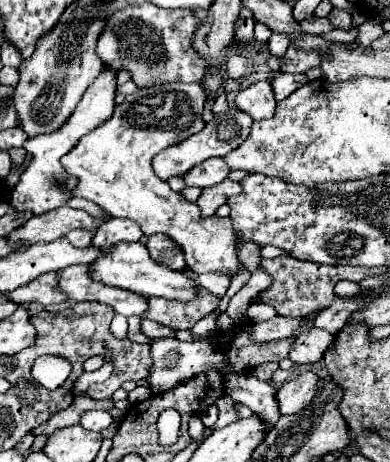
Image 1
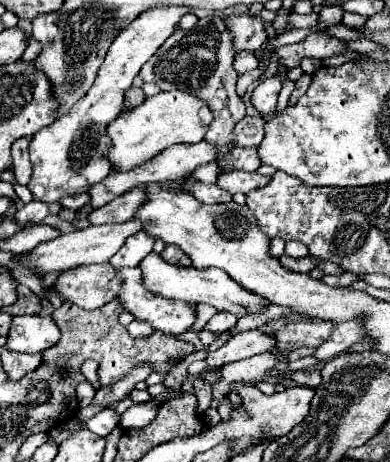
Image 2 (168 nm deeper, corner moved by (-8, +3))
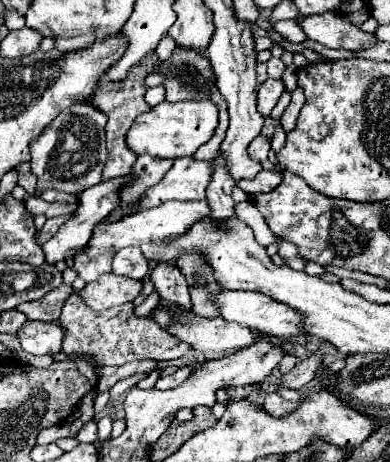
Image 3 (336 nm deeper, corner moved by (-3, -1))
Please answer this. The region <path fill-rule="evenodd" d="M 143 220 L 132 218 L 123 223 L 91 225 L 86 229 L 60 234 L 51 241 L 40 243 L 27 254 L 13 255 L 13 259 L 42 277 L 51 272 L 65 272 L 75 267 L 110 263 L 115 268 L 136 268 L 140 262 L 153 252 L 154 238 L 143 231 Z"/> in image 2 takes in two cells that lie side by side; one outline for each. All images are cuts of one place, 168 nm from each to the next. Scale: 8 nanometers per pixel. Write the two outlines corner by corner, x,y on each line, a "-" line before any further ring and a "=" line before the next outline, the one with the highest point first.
132,218
123,223
112,223
104,225
91,225
86,229
60,234
51,241
40,243
33,251
27,254
13,255
13,259
30,269
36,276
42,277
51,272
65,272
75,267
93,264
109,263
111,257
124,246
132,235
139,234
144,230
143,220
=
145,231
132,235
131,238
124,242
124,246
120,247
118,252
110,259
110,265
115,268
136,268
140,266
140,262
153,252
154,238
149,237

